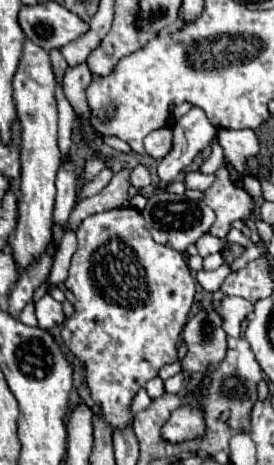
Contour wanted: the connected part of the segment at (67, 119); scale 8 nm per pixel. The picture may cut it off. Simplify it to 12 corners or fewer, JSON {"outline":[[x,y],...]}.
{"outline":[[63,74],[57,80],[59,150],[67,156],[75,112],[63,92]]}

